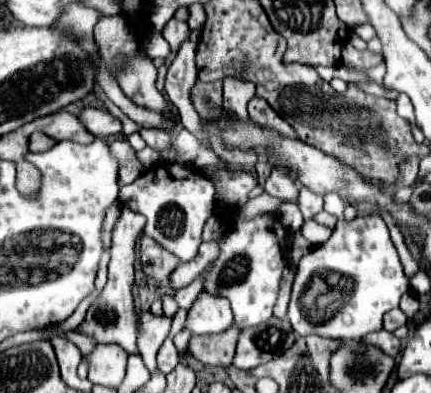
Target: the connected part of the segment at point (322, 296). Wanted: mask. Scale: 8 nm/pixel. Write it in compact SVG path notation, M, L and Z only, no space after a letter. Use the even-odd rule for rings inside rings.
M328 193L324 197L324 210L337 218L336 229L332 237L306 253L296 269L296 281L292 287L292 301L288 307L288 319L292 323L294 333L300 337L320 335L328 339L360 339L374 331L382 329L382 317L386 311L400 305L402 295L410 289L410 283L402 271L402 263L398 259L398 251L390 239L386 223L378 217L356 217L354 221L346 221L342 215L345 208L340 193Z

